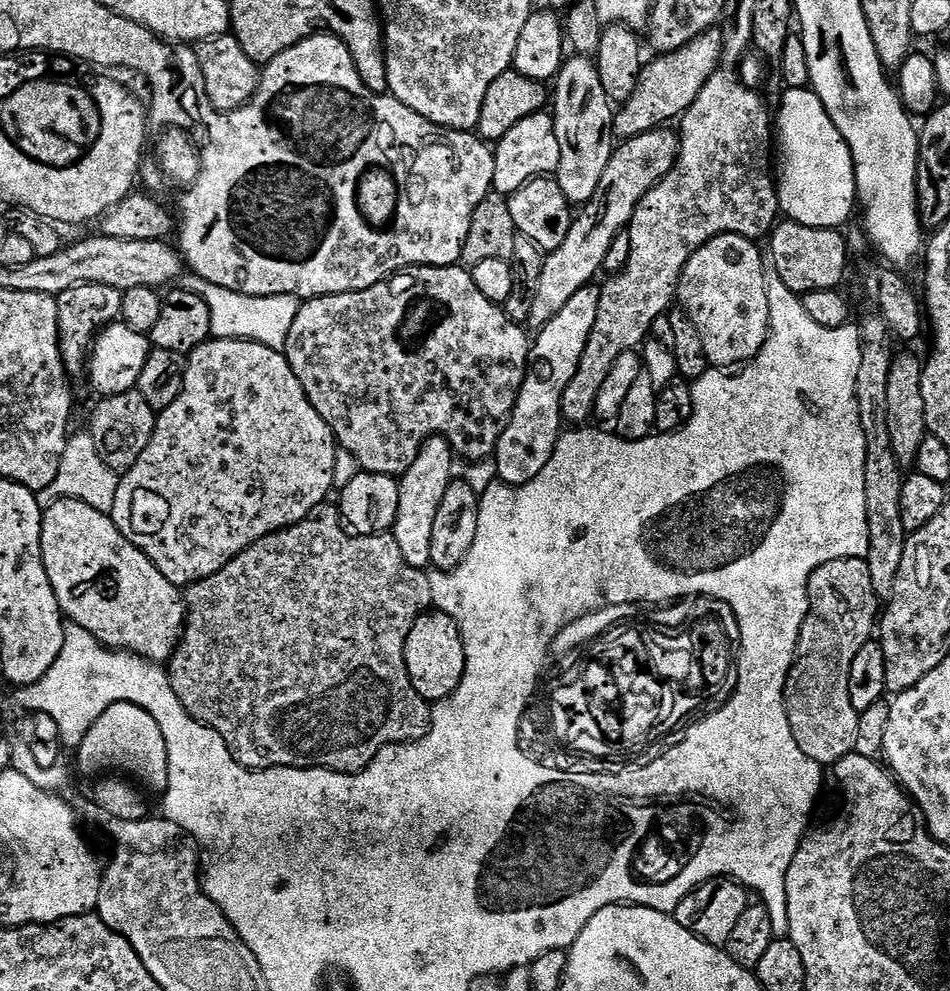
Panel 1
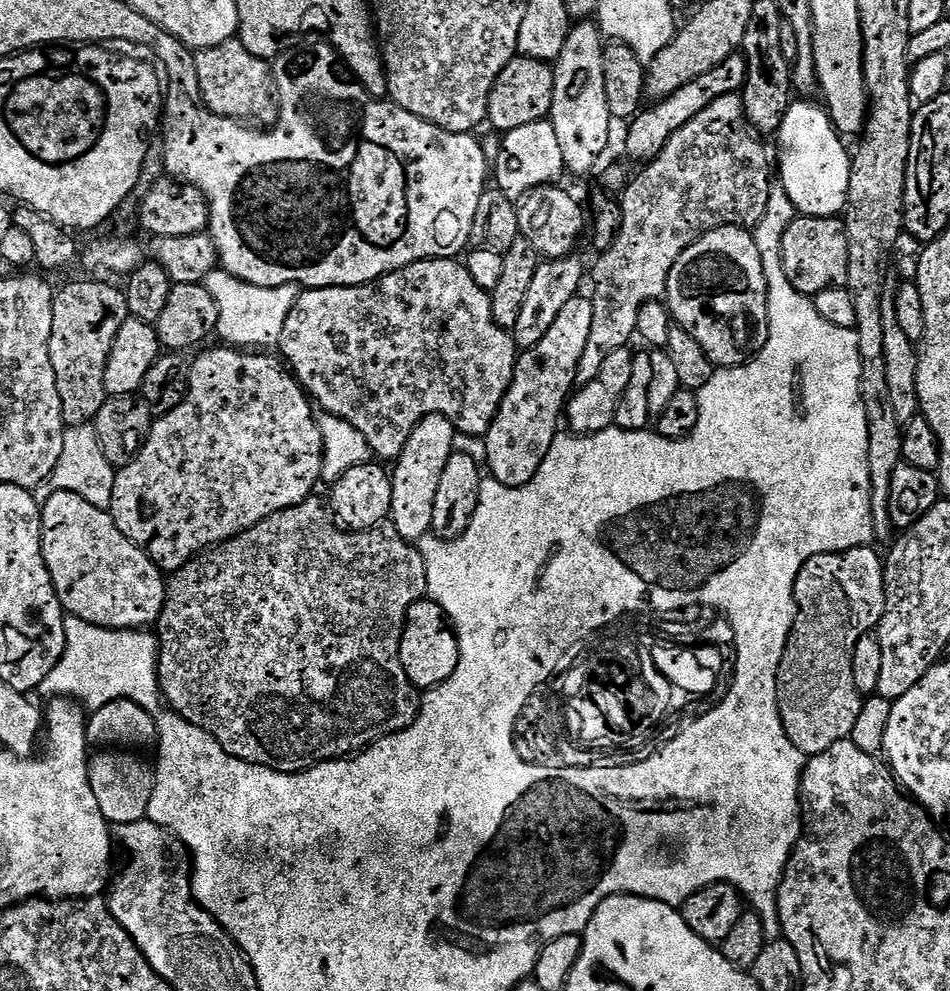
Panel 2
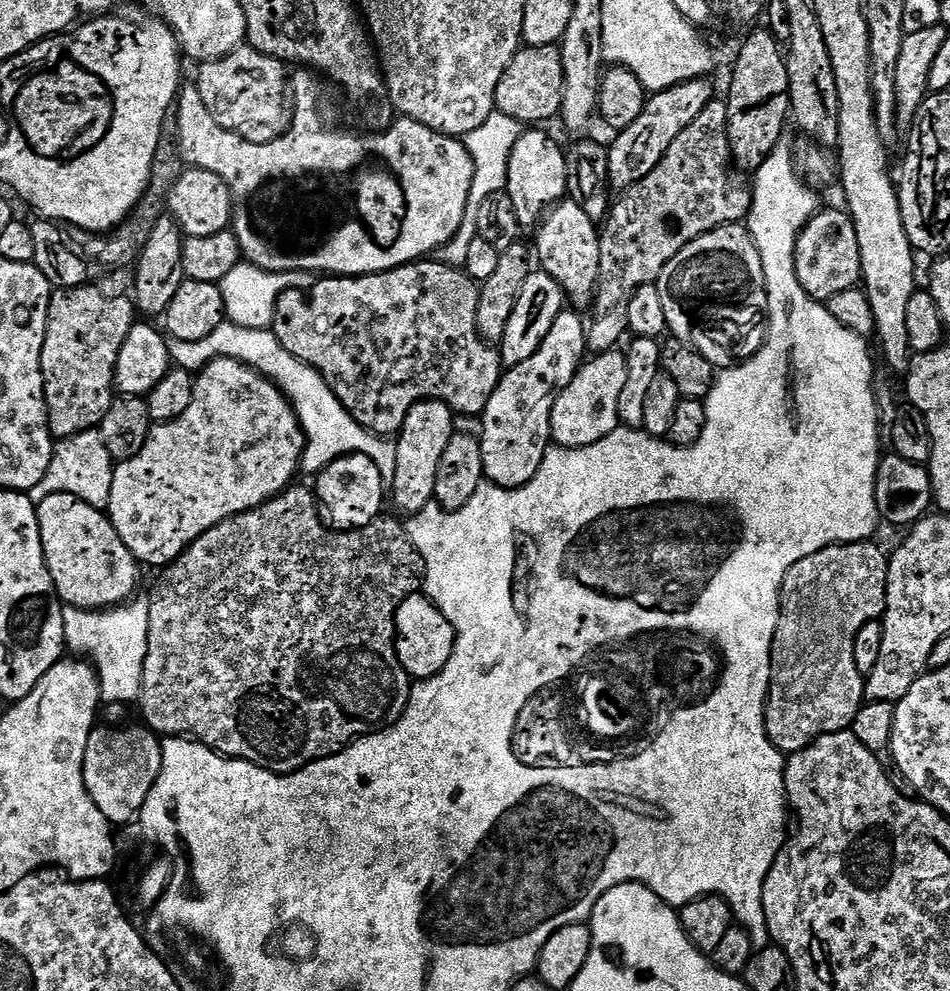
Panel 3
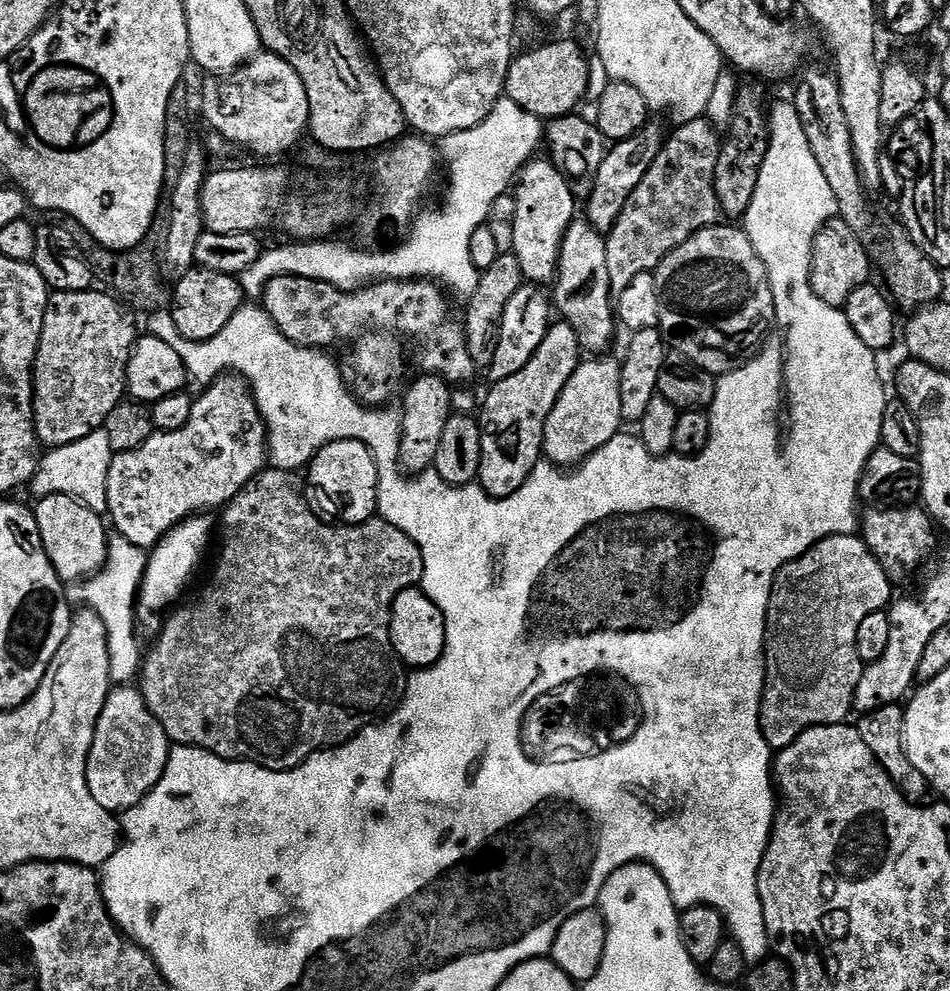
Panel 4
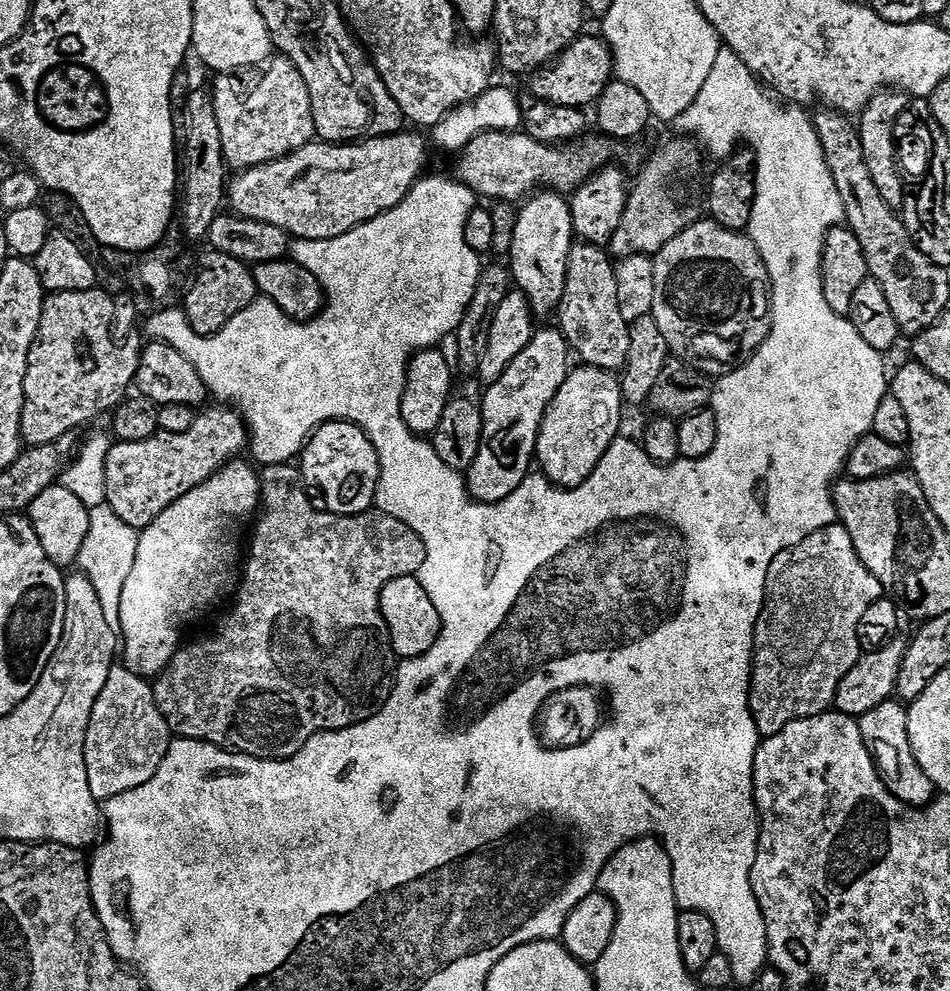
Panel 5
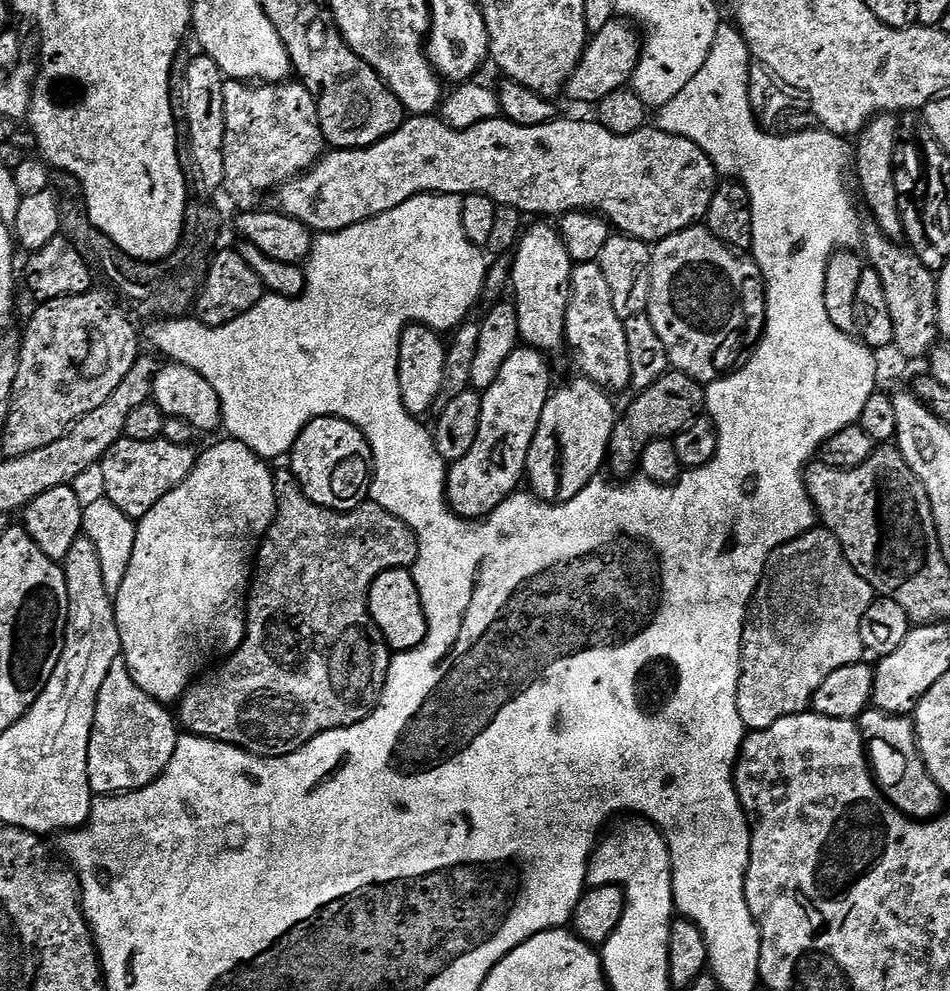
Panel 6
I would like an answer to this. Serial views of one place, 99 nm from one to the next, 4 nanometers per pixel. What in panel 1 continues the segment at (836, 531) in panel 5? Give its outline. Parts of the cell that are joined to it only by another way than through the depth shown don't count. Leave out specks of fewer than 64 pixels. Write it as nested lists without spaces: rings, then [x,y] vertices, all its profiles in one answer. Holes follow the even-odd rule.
[[[838,558],[826,562],[814,570],[808,583],[808,616],[798,638],[796,660],[786,678],[784,705],[790,718],[790,730],[794,730],[794,742],[798,742],[806,758],[814,758],[814,762],[822,766],[836,764],[856,751],[860,713],[854,710],[854,702],[850,702],[850,666],[854,666],[858,650],[862,650],[862,646],[873,639],[881,608],[874,582],[870,582],[867,559]]]

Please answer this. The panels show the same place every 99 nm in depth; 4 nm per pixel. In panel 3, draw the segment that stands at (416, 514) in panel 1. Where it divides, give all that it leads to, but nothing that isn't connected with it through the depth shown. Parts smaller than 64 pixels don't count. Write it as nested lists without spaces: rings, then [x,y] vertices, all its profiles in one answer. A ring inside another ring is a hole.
[[[419,400],[406,414],[396,446],[394,478],[390,481],[390,500],[400,512],[415,514],[434,500],[434,482],[438,482],[438,466],[446,454],[446,442],[454,431],[454,413],[442,400]]]

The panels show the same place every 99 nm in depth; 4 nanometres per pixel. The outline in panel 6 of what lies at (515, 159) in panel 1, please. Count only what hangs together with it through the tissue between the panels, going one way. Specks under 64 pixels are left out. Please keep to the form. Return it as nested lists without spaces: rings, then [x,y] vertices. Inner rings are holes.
[[[532,222],[523,229],[510,260],[510,288],[516,291],[514,303],[521,341],[539,352],[553,354],[566,344],[564,327],[568,302],[572,299],[574,263],[559,231],[548,224],[551,223]]]

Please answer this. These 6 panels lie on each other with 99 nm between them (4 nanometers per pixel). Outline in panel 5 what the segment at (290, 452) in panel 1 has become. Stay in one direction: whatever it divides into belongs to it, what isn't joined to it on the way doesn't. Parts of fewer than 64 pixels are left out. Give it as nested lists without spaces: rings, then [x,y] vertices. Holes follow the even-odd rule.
[[[215,406],[209,412],[201,411],[196,417],[194,426],[186,430],[186,434],[166,434],[157,432],[155,436],[146,438],[146,442],[119,442],[113,443],[106,458],[106,502],[126,522],[126,526],[137,530],[143,530],[166,510],[166,506],[173,504],[179,496],[194,490],[196,486],[202,486],[225,464],[231,464],[241,455],[240,451],[247,449],[250,444],[248,429],[240,413],[227,407]]]

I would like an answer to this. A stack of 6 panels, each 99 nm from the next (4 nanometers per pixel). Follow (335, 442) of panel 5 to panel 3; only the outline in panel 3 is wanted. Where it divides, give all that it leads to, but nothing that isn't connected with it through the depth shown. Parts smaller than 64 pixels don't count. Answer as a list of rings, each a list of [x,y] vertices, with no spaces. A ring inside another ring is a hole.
[[[350,452],[333,458],[315,477],[314,491],[320,519],[337,532],[353,532],[356,528],[370,526],[370,522],[385,511],[386,482],[365,452]]]

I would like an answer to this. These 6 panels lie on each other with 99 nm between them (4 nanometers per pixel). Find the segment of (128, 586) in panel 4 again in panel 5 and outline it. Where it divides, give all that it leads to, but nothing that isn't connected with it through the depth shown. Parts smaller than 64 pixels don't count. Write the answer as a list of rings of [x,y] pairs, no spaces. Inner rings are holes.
[[[107,502],[91,509],[88,517],[90,530],[86,530],[86,542],[82,542],[78,568],[90,578],[90,582],[94,582],[94,590],[98,590],[98,598],[102,598],[102,610],[106,610],[109,620],[116,622],[120,619],[122,586],[126,586],[126,574],[130,574],[138,554],[140,532],[126,526]]]

